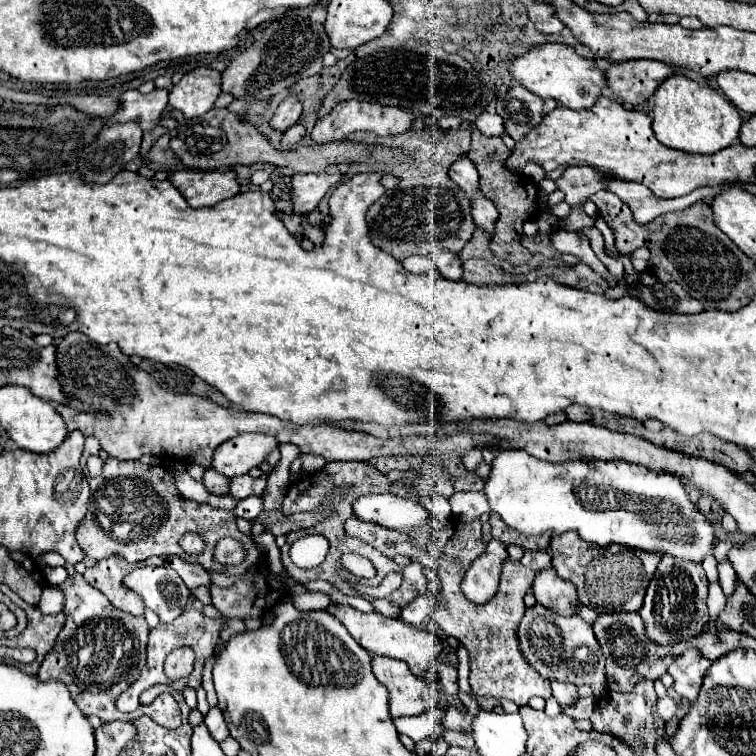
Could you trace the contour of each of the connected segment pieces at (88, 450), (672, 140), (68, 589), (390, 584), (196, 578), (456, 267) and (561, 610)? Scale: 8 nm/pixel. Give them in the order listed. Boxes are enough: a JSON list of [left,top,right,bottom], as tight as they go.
[[80,436,100,471],[652,74,742,154],[38,574,180,728],[356,573,402,599],[166,556,210,590],[434,250,462,280],[532,568,578,616]]

